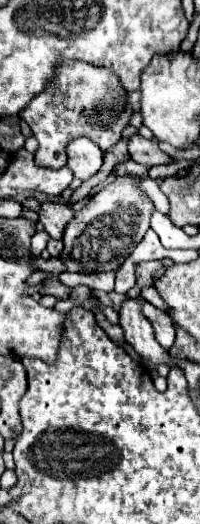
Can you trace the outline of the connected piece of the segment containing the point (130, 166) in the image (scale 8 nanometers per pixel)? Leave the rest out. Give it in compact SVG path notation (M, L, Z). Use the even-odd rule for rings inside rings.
M131 159L121 163L115 170L117 176L124 176L127 174L145 176L147 175L150 168L139 164Z

